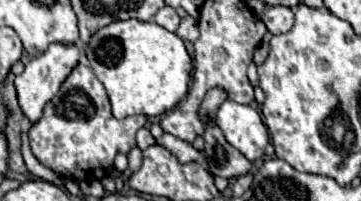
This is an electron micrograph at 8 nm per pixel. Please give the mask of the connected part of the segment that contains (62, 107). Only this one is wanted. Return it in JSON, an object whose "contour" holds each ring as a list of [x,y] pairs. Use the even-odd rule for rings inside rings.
{"contour":[[[78,64],[58,94],[46,104],[42,118],[32,124],[28,138],[32,154],[60,176],[74,180],[100,180],[110,174],[118,152],[128,154],[128,150],[136,146],[136,126],[142,128],[144,124],[146,116],[116,120],[110,112],[104,86],[88,66]]]}

